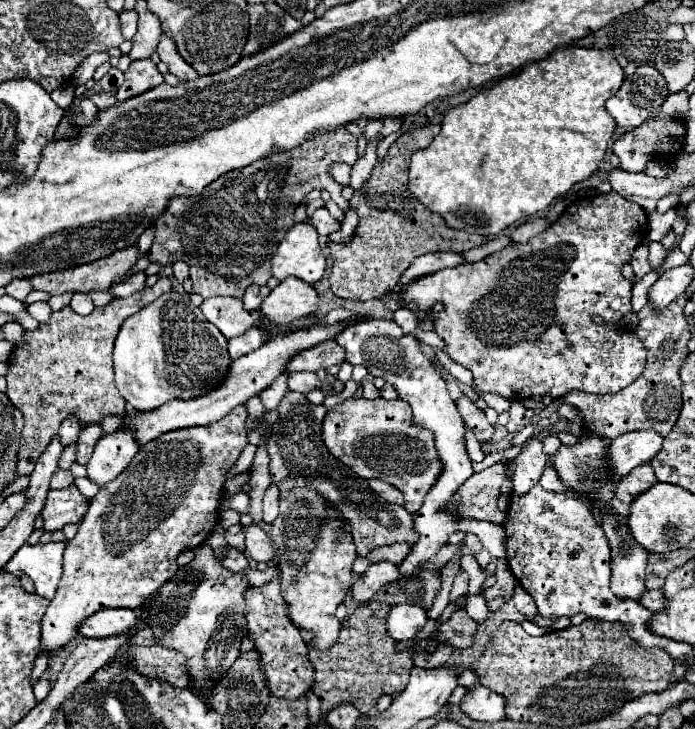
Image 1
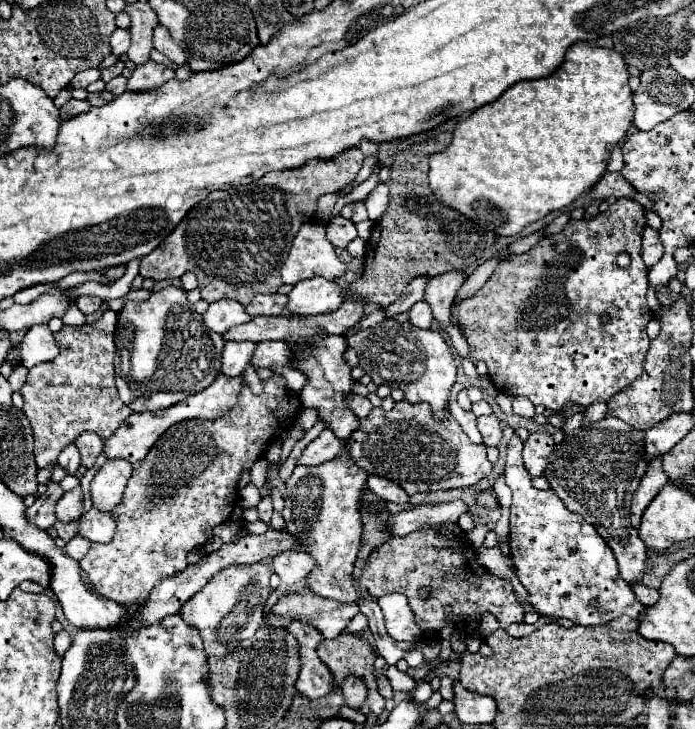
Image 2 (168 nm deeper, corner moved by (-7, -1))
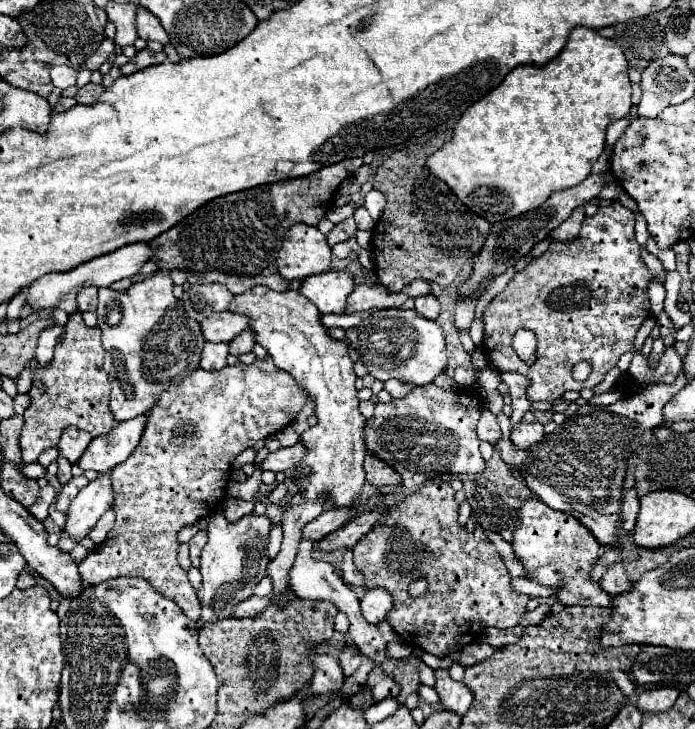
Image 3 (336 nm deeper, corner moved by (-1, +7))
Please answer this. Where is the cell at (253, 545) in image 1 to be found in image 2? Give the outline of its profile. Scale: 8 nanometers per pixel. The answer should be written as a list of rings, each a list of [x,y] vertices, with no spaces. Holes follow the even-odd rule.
[[[285,551],[273,557],[273,571],[281,577],[281,585],[277,593],[271,593],[265,603],[264,620],[268,624],[271,608],[281,595],[285,593],[299,593],[305,589],[305,577],[313,569],[313,559],[303,551]]]

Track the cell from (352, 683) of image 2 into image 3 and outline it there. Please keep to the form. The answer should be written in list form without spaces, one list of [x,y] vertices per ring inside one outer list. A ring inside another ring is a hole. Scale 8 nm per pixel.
[[[345,643],[343,653],[339,655],[339,661],[341,661],[345,677],[351,677],[355,673],[355,669],[361,665],[361,655],[353,643]]]

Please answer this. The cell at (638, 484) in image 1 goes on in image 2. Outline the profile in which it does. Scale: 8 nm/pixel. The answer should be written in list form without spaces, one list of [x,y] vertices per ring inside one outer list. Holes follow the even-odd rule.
[[[651,459],[637,491],[633,493],[633,503],[631,503],[631,525],[633,527],[639,527],[643,511],[655,499],[655,495],[667,485],[667,481],[669,479],[665,477],[661,469],[661,459]]]

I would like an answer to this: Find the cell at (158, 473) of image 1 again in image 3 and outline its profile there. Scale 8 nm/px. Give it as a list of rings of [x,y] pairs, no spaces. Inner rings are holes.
[[[269,355],[265,359],[255,359],[251,365],[227,365],[215,373],[197,369],[195,373],[189,373],[179,385],[171,385],[167,391],[163,391],[155,405],[145,413],[147,423],[137,449],[125,463],[111,471],[111,487],[115,497],[113,511],[117,513],[115,529],[107,541],[95,553],[87,555],[79,565],[83,581],[97,585],[119,575],[143,577],[155,589],[159,589],[159,593],[171,597],[171,601],[175,601],[191,621],[199,621],[201,605],[187,579],[187,573],[177,563],[177,531],[193,525],[197,519],[213,511],[217,499],[225,497],[229,471],[237,455],[253,447],[257,439],[265,439],[287,427],[305,405],[305,399],[307,393],[287,371],[277,369]]]

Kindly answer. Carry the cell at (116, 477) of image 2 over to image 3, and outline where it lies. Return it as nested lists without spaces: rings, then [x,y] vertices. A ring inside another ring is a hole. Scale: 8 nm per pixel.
[[[101,475],[97,481],[91,481],[87,487],[79,491],[79,495],[71,501],[69,511],[65,513],[67,521],[63,531],[69,533],[77,543],[89,535],[89,531],[97,525],[99,517],[113,505],[111,481],[109,475]]]

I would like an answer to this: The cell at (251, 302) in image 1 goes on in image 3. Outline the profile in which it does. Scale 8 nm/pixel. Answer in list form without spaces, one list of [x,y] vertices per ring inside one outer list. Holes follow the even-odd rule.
[[[257,285],[233,297],[229,311],[251,317],[249,329],[255,331],[255,341],[273,357],[275,367],[289,371],[299,387],[315,399],[315,417],[319,423],[299,437],[299,443],[307,449],[299,463],[301,469],[287,469],[285,475],[293,479],[297,489],[303,489],[307,497],[327,493],[327,497],[335,501],[335,507],[353,505],[365,483],[363,459],[367,455],[367,445],[363,433],[365,417],[359,413],[355,389],[357,375],[347,345],[327,335],[327,329],[319,323],[319,311],[299,291],[279,293]]]

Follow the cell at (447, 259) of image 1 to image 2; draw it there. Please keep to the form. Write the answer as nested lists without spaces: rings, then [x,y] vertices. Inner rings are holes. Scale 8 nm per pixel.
[[[419,275],[419,277],[413,277],[413,281],[405,287],[405,291],[401,293],[401,297],[389,305],[387,309],[387,317],[393,317],[397,313],[403,313],[407,311],[411,305],[415,305],[417,301],[423,299],[425,295],[425,287],[429,283],[429,275]]]

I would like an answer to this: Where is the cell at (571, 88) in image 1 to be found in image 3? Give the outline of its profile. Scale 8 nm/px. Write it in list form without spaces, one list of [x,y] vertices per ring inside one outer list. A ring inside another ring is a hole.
[[[575,27],[569,35],[569,41],[567,41],[567,47],[561,51],[559,57],[555,57],[553,61],[549,61],[547,65],[519,65],[515,67],[505,79],[503,83],[493,89],[491,93],[487,93],[483,99],[479,99],[475,105],[471,105],[463,115],[461,119],[457,121],[455,129],[453,129],[453,139],[449,143],[445,143],[439,151],[435,151],[429,159],[427,159],[427,167],[431,169],[431,173],[435,173],[439,179],[443,179],[451,191],[473,211],[477,213],[479,217],[487,219],[489,223],[495,223],[495,221],[505,221],[505,219],[513,219],[513,217],[519,217],[521,213],[525,211],[531,211],[531,209],[537,209],[541,207],[549,195],[553,191],[561,191],[561,189],[569,189],[569,187],[575,187],[579,185],[579,181],[583,181],[589,173],[591,173],[591,167],[593,163],[599,159],[599,155],[603,153],[605,149],[605,131],[609,127],[609,123],[621,119],[621,117],[627,117],[629,111],[631,111],[631,81],[627,77],[627,59],[621,51],[621,47],[613,41],[613,39],[605,39],[601,37],[595,29],[589,29],[589,27]]]

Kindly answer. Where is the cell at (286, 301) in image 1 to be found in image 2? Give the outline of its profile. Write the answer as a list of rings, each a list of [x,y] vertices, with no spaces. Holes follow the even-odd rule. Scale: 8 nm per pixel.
[[[303,279],[287,295],[287,309],[295,315],[321,315],[337,311],[343,303],[343,289],[327,279]]]

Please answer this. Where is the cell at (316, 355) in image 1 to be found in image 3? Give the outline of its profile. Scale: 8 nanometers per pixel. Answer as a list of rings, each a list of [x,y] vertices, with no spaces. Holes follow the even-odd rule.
[[[243,331],[243,333],[239,333],[239,335],[229,343],[229,353],[231,353],[231,355],[249,353],[249,351],[253,351],[253,343],[255,343],[253,333],[251,333],[251,331]]]

